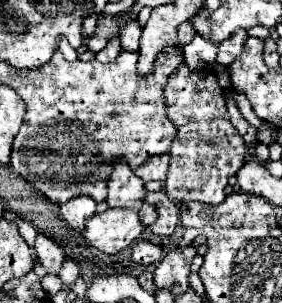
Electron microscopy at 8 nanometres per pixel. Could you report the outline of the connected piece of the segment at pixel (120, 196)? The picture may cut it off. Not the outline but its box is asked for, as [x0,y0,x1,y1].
[107,163,157,227]

